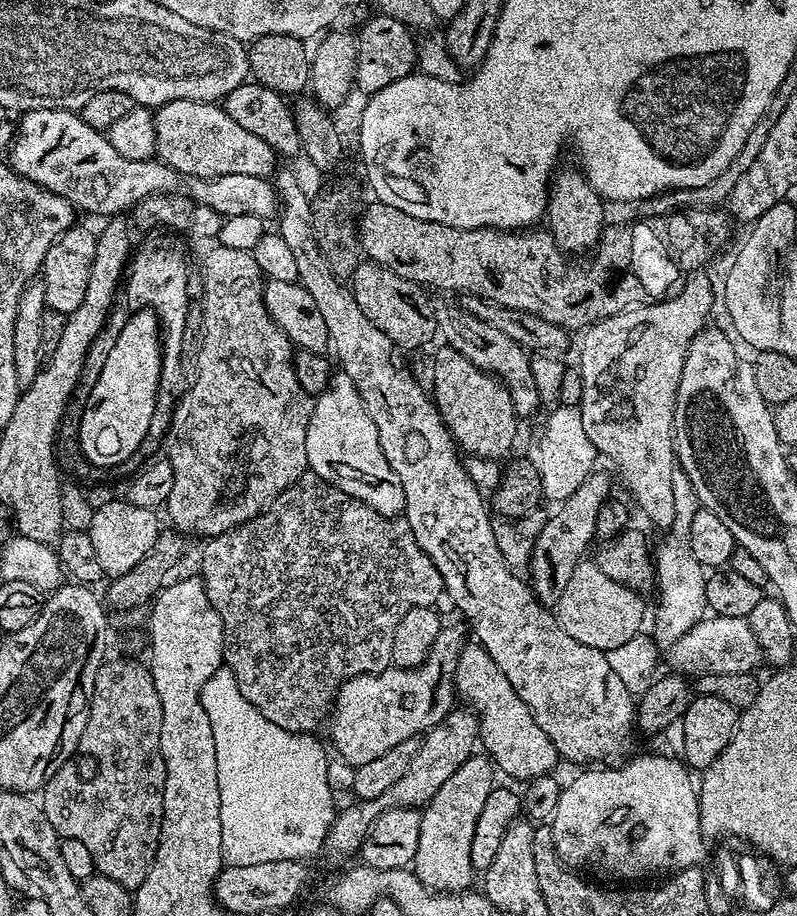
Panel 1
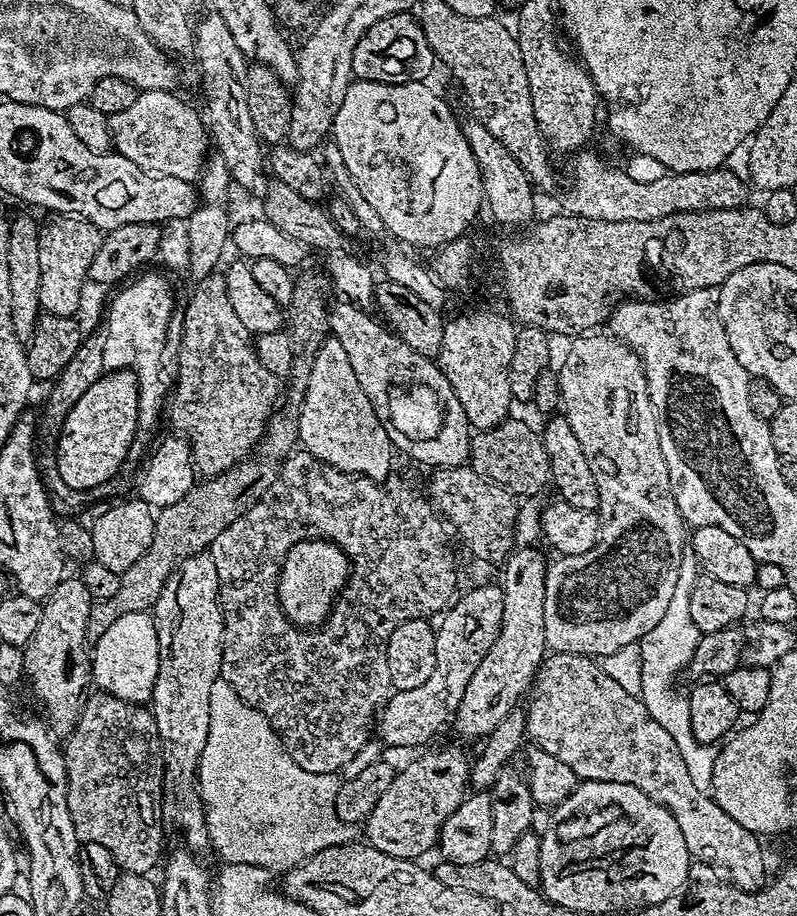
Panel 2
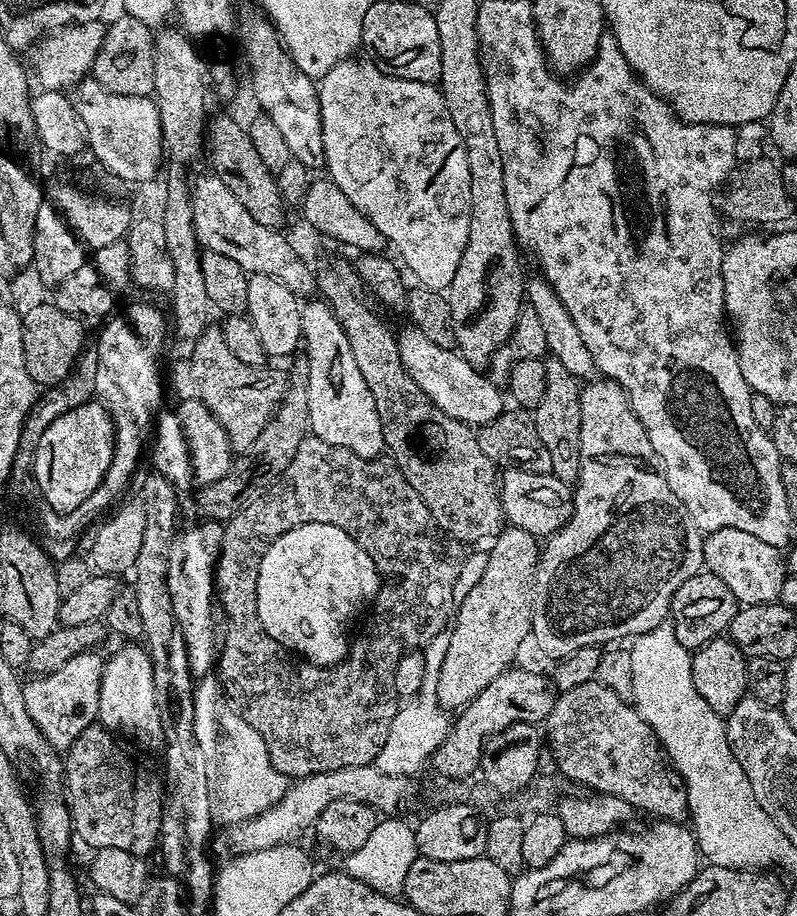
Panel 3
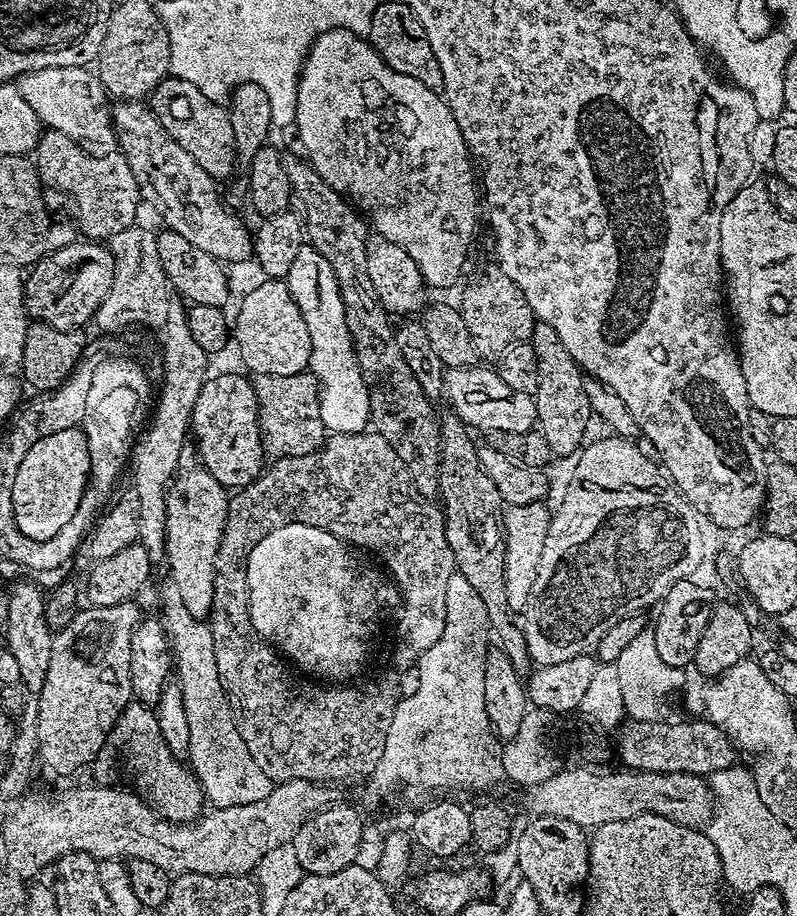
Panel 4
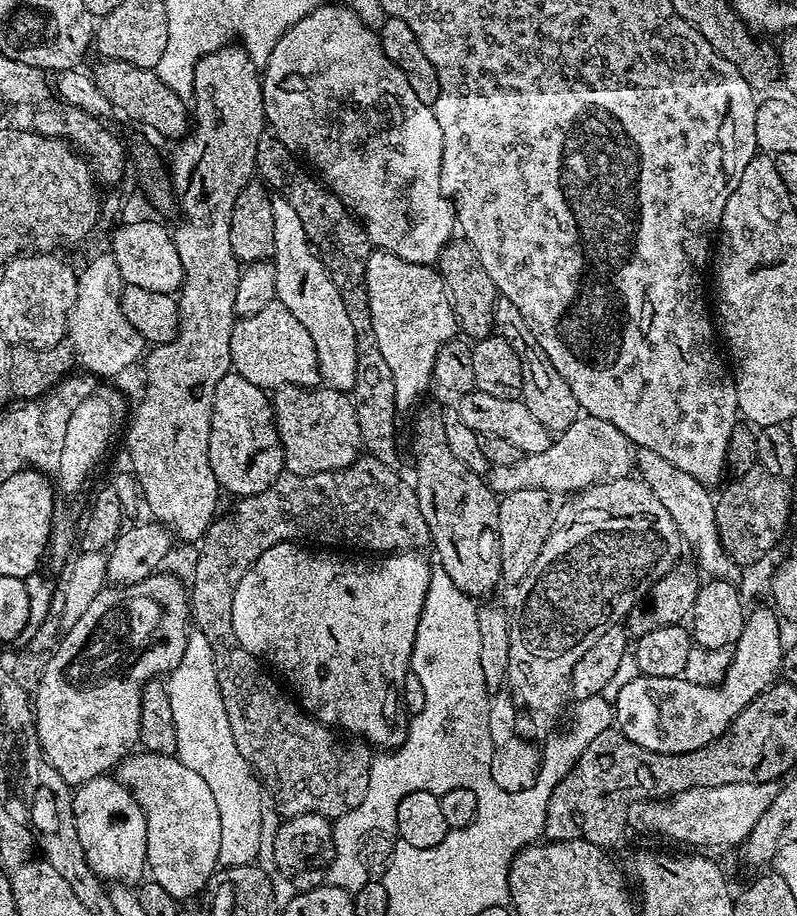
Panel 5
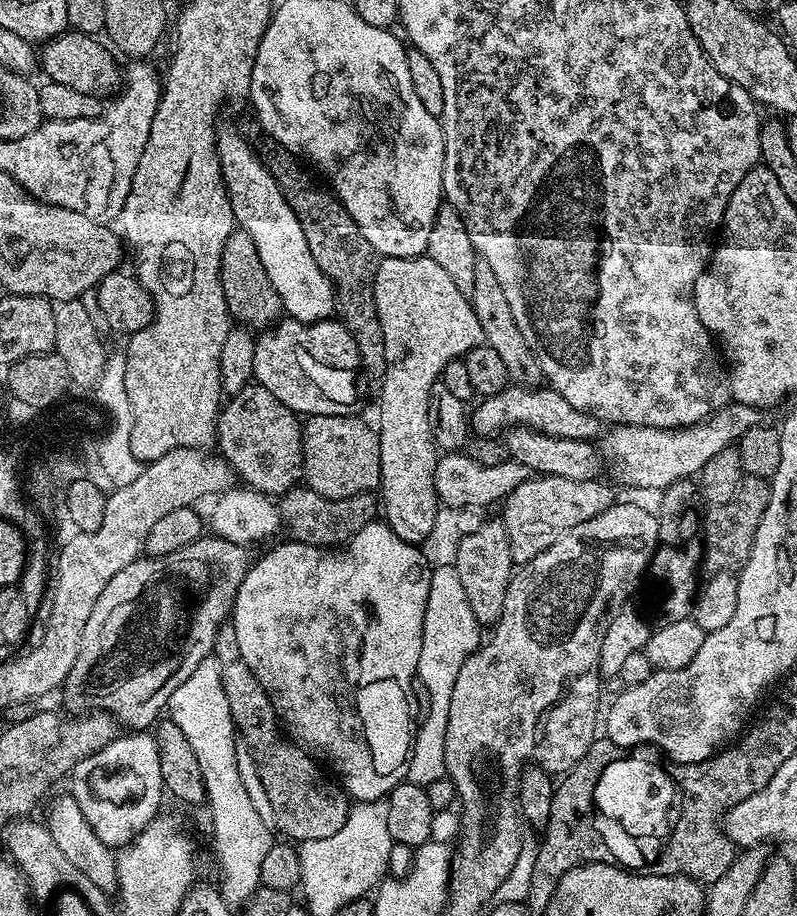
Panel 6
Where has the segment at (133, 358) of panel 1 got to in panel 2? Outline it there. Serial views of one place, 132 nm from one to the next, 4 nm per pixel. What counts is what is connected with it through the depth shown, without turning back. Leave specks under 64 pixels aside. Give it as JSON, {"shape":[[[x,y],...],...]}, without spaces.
{"shape":[[[108,370],[101,376],[82,398],[66,414],[66,422],[60,431],[60,437],[54,449],[56,455],[56,472],[60,475],[59,483],[65,488],[73,488],[76,492],[88,492],[99,484],[104,484],[117,471],[123,469],[124,459],[130,450],[132,440],[136,436],[138,426],[138,382],[131,370]]]}

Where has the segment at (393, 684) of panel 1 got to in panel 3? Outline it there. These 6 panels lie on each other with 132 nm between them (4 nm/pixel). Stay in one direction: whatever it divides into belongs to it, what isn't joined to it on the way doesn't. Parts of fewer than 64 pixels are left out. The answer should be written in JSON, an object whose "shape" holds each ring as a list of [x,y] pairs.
{"shape":[[[505,527],[491,541],[486,570],[466,598],[459,601],[447,633],[449,646],[437,686],[437,698],[443,709],[462,710],[494,678],[513,667],[512,659],[532,631],[532,602],[541,551],[541,541],[521,528]]]}

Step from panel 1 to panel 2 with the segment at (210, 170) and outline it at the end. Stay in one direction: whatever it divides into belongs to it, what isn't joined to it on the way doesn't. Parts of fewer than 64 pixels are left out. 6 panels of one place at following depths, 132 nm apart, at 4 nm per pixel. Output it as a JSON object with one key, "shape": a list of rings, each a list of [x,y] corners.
{"shape":[[[172,90],[141,91],[127,110],[122,110],[122,114],[111,117],[112,143],[119,155],[130,158],[130,162],[134,162],[134,166],[142,166],[142,170],[153,172],[156,176],[173,176],[196,182],[199,181],[210,156],[210,128],[205,117],[201,113],[199,116],[186,101],[179,100],[176,94]]]}

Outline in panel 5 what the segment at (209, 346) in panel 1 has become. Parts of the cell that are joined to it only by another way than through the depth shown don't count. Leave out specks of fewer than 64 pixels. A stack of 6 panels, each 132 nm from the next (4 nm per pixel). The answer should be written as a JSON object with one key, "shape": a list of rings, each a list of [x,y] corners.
{"shape":[[[287,384],[284,388],[275,389],[271,402],[272,412],[276,415],[276,429],[278,430],[278,438],[282,442],[284,466],[287,471],[299,476],[336,472],[360,459],[362,441],[356,417],[356,406],[347,395],[327,386],[317,386],[310,389],[300,388],[296,384]]]}

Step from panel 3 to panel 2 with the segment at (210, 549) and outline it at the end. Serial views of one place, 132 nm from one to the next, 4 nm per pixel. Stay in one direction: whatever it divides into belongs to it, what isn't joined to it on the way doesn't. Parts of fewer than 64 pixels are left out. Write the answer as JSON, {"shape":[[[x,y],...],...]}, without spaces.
{"shape":[[[207,551],[194,554],[190,558],[186,558],[174,570],[174,574],[170,574],[170,578],[166,582],[166,586],[162,590],[162,594],[158,598],[154,609],[154,617],[158,634],[158,646],[160,647],[160,661],[158,662],[157,681],[154,682],[153,694],[150,701],[152,709],[152,717],[158,726],[158,734],[160,735],[160,750],[164,757],[164,801],[162,802],[162,810],[160,815],[169,829],[177,828],[184,835],[183,843],[189,849],[201,850],[200,848],[208,848],[210,841],[208,839],[208,823],[206,822],[206,814],[204,813],[204,803],[200,797],[200,781],[198,773],[200,771],[200,759],[202,758],[202,750],[206,750],[206,738],[210,738],[210,686],[214,686],[214,682],[220,679],[220,667],[222,666],[222,650],[224,649],[224,611],[220,608],[220,587],[218,586],[218,570],[214,566],[214,558]]]}

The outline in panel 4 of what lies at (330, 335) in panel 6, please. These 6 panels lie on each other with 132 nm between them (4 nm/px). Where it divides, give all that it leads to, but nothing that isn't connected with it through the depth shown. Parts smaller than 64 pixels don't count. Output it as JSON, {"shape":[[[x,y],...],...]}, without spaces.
{"shape":[[[264,278],[244,296],[234,320],[234,344],[240,347],[240,360],[256,376],[297,376],[308,368],[310,336],[302,314],[280,278]]]}

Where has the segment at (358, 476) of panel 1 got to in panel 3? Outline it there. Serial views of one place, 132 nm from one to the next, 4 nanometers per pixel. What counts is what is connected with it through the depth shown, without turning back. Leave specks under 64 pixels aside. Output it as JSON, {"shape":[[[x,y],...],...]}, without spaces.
{"shape":[[[320,298],[309,299],[300,309],[300,317],[302,318],[302,340],[306,348],[308,344],[308,349],[306,349],[310,366],[308,427],[311,435],[322,438],[334,446],[354,450],[354,454],[362,458],[379,457],[385,451],[382,422],[378,418],[374,398],[366,386],[366,378],[362,378],[362,370],[358,370],[358,362],[354,362],[354,350],[350,350],[350,342],[342,330],[340,319],[332,313],[332,308],[328,303]]]}

